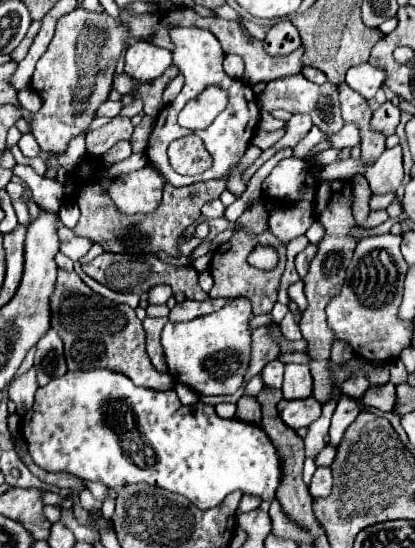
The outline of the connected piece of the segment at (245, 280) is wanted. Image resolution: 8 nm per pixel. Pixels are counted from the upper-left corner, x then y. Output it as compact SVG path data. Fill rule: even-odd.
M237 231L227 243L223 243L217 253L213 255L211 259L211 267L209 267L209 273L213 275L215 279L215 285L213 289L209 291L209 297L215 299L215 297L237 297L237 295L245 295L251 299L253 303L253 313L255 315L261 315L261 313L269 313L277 301L277 291L279 291L279 283L281 283L281 275L285 271L285 245L271 233L263 233L263 235L255 235L255 233L249 233L249 231ZM255 245L273 245L279 253L279 265L273 269L273 271L261 271L261 269L255 269L247 263L247 255L251 253L251 249Z

